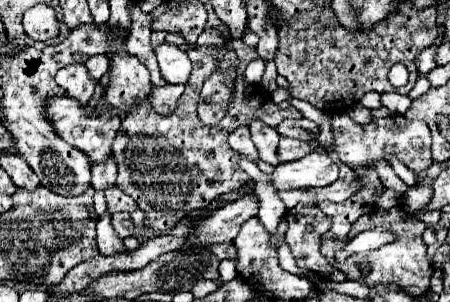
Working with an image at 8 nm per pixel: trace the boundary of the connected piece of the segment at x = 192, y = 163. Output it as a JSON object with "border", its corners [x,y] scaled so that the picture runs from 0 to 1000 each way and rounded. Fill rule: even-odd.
{"border":[[[511,129],[511,136],[502,136],[502,142],[498,142],[498,156],[440,156],[440,162],[422,162],[422,169],[418,169],[418,189],[422,189],[422,202],[427,202],[427,215],[431,215],[431,222],[427,222],[427,255],[422,255],[422,268],[413,275],[413,301],[404,308],[404,321],[400,321],[400,334],[396,334],[396,361],[391,361],[391,374],[382,374],[382,381],[369,381],[369,387],[364,387],[364,381],[351,381],[351,374],[342,374],[342,361],[333,354],[333,334],[320,334],[320,354],[302,354],[302,368],[289,368],[289,374],[284,374],[284,381],[280,381],[280,387],[271,394],[271,414],[267,414],[267,434],[262,434],[262,447],[258,447],[258,460],[253,460],[253,487],[249,487],[249,513],[253,513],[253,526],[258,526],[258,540],[262,540],[262,619],[267,619],[267,626],[271,626],[271,632],[276,632],[280,646],[289,646],[289,652],[293,652],[293,659],[298,659],[298,666],[307,672],[307,685],[311,685],[311,692],[316,692],[316,699],[324,705],[324,725],[320,725],[320,738],[324,738],[324,752],[333,752],[333,758],[347,758],[347,765],[373,765],[373,758],[382,758],[382,752],[387,752],[387,745],[391,745],[391,738],[396,738],[400,725],[409,725],[409,712],[418,712],[418,705],[427,705],[431,692],[449,692],[449,685],[458,685],[462,672],[471,672],[471,666],[476,666],[476,659],[484,659],[489,646],[498,646],[498,639],[511,639],[511,632],[524,632],[524,626],[533,626],[533,619],[542,619],[542,613],[547,613],[547,606],[556,599],[556,593],[551,593],[551,579],[547,579],[547,573],[542,573],[542,566],[538,566],[538,560],[529,553],[529,540],[533,540],[533,533],[529,533],[529,507],[520,507],[520,500],[511,507],[511,480],[507,480],[507,460],[502,460],[502,454],[507,454],[507,440],[516,440],[516,434],[520,434],[524,421],[533,421],[533,414],[556,414],[556,401],[564,401],[564,394],[578,394],[578,401],[587,401],[587,407],[591,407],[591,414],[600,414],[600,421],[618,421],[618,414],[622,414],[622,407],[627,407],[631,394],[640,394],[640,387],[644,387],[644,394],[667,394],[667,387],[671,387],[671,374],[667,374],[662,361],[653,361],[653,354],[644,354],[644,361],[622,361],[622,354],[613,354],[613,348],[609,348],[609,334],[604,334],[604,321],[600,321],[600,308],[596,308],[596,301],[591,301],[591,295],[587,295],[582,281],[556,281],[556,275],[547,275],[547,268],[538,262],[538,248],[551,209],[556,209],[560,195],[569,195],[569,189],[573,189],[573,182],[569,182],[569,156],[558,156],[558,152],[553,156],[551,149],[547,149],[547,142],[542,142],[542,136],[538,136],[538,129]],[[498,156],[502,156],[502,162],[511,162],[511,156],[516,156],[516,162],[520,162],[520,169],[529,175],[531,248],[527,255],[529,265],[522,268],[522,281],[520,281],[520,334],[516,334],[516,354],[507,361],[507,381],[502,381],[502,387],[498,387],[498,394],[489,401],[489,414],[480,414],[480,421],[471,421],[471,427],[462,427],[462,421],[453,421],[453,414],[444,407],[444,394],[440,394],[440,381],[436,381],[436,348],[440,348],[440,315],[444,315],[444,295],[449,295],[449,275],[453,275],[453,262],[458,262],[458,255],[462,255],[462,248],[467,248],[467,242],[471,242],[471,235],[480,228],[480,195],[489,195],[489,162],[498,162]]]}

